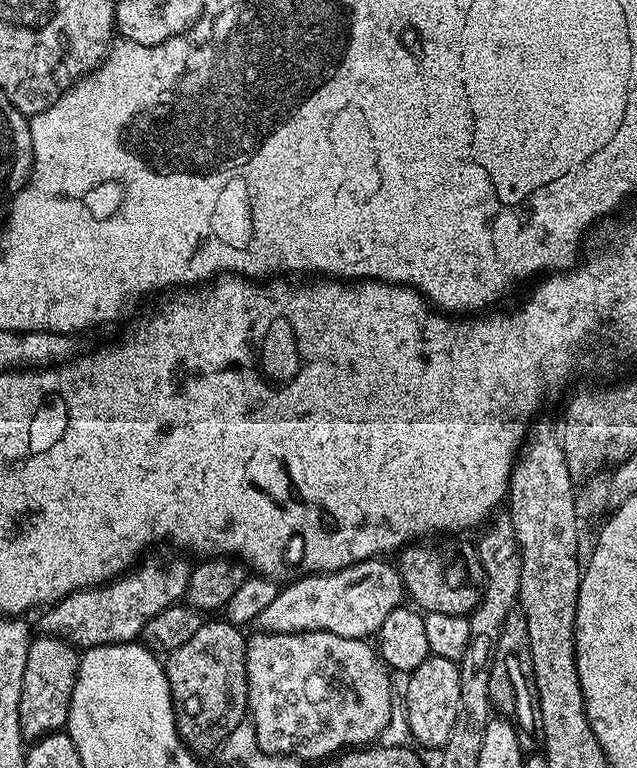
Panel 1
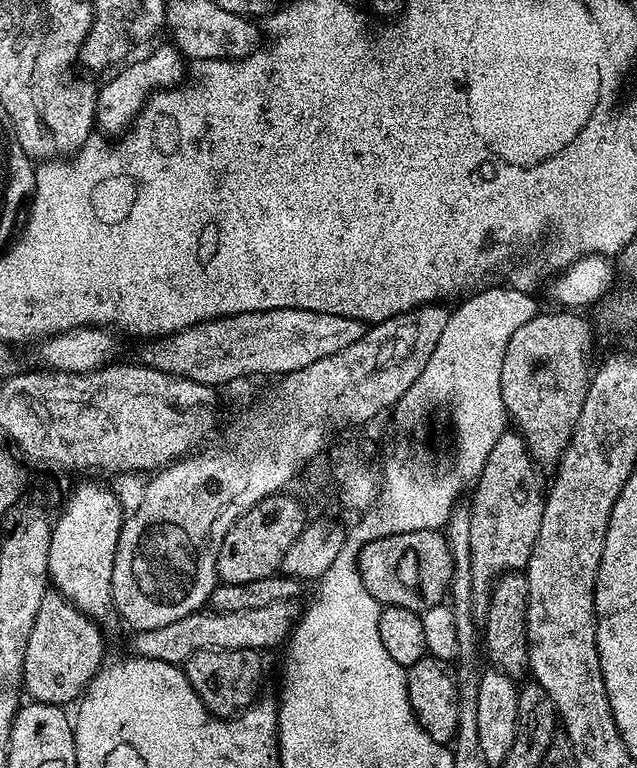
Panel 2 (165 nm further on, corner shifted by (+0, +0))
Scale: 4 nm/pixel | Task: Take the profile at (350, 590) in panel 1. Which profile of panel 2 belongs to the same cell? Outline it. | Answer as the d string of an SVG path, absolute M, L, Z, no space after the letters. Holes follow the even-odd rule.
M283 600L270 606L261 606L259 610L191 612L186 618L178 618L178 622L170 622L170 626L158 626L158 630L136 632L136 641L133 642L131 651L135 655L145 656L147 660L180 666L193 654L202 650L265 650L264 648L272 648L278 643L281 645L288 638L290 625L298 616L296 606L295 603Z

